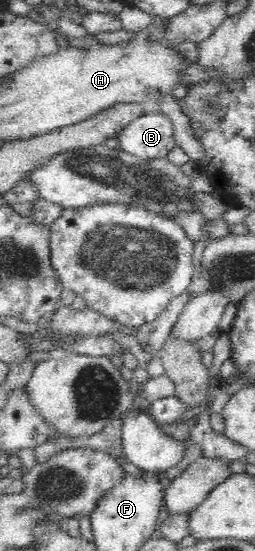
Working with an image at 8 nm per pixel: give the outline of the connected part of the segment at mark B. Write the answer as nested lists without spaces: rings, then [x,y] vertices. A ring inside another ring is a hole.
[[[167,113],[143,115],[121,130],[119,148],[141,159],[166,158],[175,148],[173,119]]]

